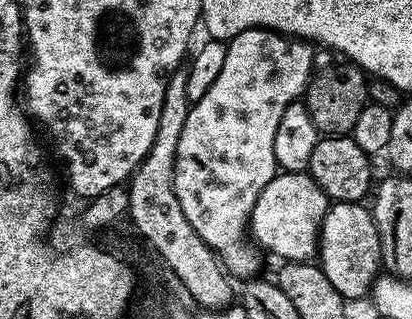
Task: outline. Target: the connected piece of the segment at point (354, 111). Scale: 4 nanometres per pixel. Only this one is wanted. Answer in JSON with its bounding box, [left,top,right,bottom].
[304,49,368,136]

